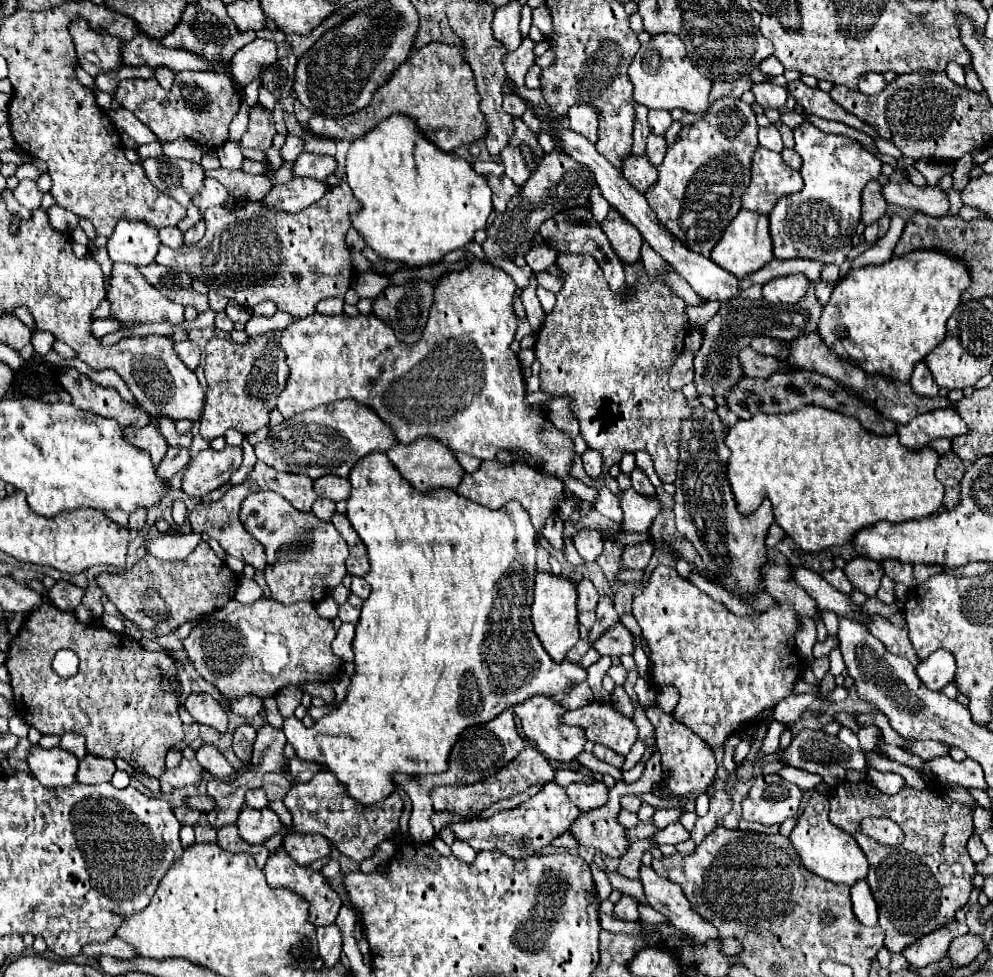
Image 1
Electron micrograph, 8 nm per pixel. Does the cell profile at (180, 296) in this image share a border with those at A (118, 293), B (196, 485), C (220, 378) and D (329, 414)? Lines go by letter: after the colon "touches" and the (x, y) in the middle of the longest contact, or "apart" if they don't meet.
A: touches (158, 288)
B: apart
C: apart
D: apart

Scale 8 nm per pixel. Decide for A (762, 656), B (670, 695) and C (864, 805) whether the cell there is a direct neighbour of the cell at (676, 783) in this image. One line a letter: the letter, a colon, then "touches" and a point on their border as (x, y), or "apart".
A: touches (692, 731)
B: touches (662, 708)
C: apart

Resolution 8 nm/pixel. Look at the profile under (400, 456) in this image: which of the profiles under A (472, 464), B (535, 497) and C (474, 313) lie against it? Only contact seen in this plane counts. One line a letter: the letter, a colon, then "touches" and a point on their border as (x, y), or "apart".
A: touches (460, 463)
B: touches (460, 482)
C: touches (434, 437)

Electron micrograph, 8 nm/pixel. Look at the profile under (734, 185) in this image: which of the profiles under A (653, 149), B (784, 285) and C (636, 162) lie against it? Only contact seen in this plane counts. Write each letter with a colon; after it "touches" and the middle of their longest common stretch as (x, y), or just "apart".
A: touches (663, 157)
B: apart
C: touches (655, 181)

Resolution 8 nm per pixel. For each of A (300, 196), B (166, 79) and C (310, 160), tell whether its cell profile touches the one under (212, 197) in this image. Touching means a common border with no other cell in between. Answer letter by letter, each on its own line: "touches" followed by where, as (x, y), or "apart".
A: apart
B: apart
C: apart

